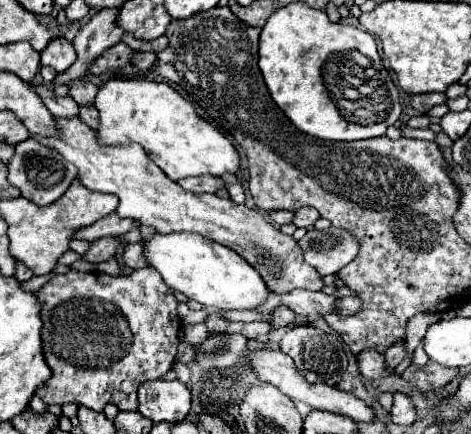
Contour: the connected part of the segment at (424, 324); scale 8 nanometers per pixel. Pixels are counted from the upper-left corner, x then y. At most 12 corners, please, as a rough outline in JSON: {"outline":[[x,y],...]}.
{"outline":[[435,312],[417,314],[406,326],[407,355],[395,368],[397,375],[411,364],[413,352],[427,328],[440,319]]}

